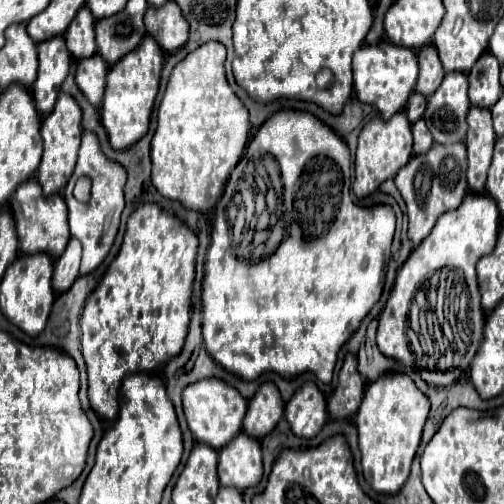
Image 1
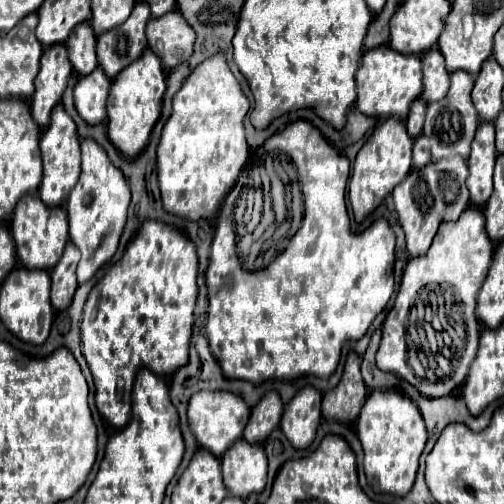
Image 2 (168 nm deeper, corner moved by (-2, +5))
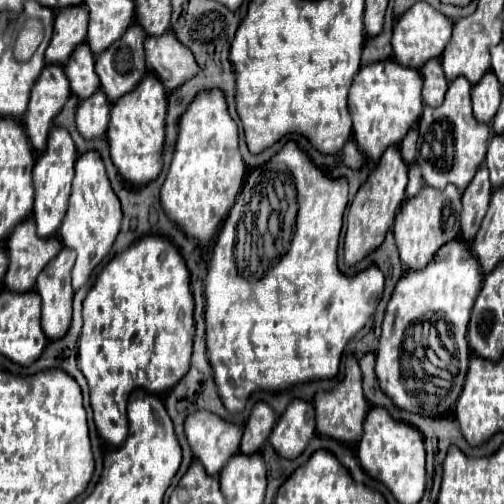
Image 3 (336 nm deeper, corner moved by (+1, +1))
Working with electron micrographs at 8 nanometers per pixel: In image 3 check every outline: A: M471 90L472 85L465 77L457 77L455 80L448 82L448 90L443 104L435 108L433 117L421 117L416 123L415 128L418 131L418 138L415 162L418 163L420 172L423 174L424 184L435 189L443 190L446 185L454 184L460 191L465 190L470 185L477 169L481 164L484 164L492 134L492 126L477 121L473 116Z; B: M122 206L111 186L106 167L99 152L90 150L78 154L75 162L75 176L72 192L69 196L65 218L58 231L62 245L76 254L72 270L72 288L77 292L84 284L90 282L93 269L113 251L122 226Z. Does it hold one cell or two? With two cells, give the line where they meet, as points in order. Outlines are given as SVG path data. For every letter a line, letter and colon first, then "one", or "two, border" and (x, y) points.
A: one
B: one

